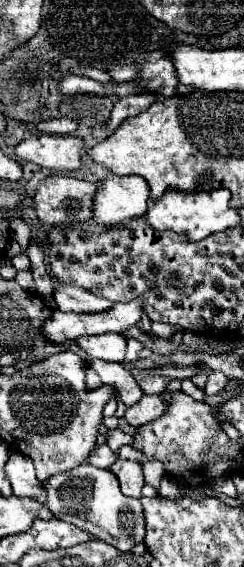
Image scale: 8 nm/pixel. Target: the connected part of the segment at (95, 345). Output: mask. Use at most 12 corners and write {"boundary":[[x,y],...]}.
{"boundary":[[123,334],[83,336],[75,344],[83,354],[123,362]]}

